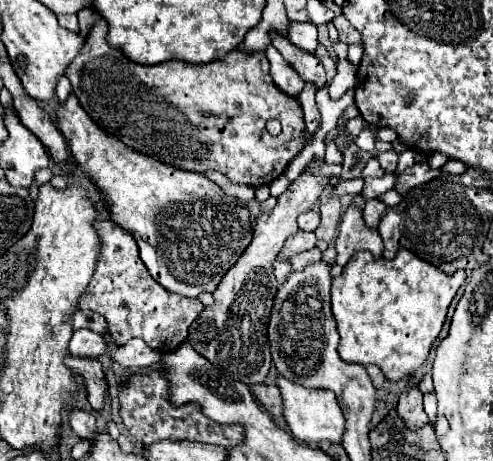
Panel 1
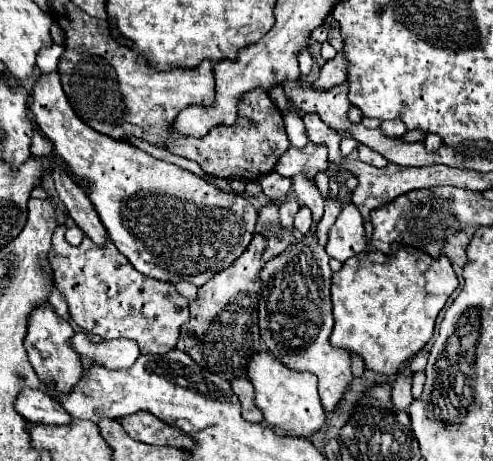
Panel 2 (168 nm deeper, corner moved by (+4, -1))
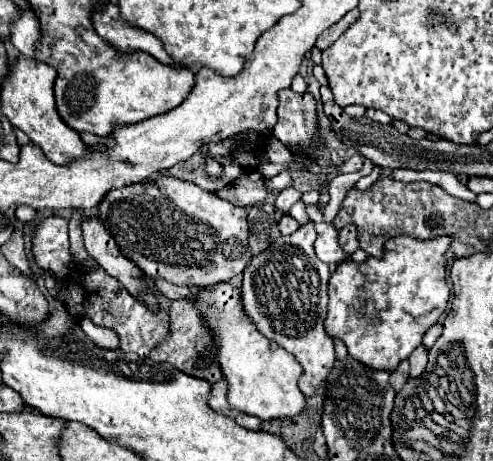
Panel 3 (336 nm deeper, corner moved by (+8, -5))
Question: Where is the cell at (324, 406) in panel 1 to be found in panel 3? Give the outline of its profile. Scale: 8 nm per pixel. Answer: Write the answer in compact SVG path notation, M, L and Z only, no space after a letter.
M236 276L230 282L196 288L196 292L190 296L204 320L204 326L216 340L216 362L220 364L220 370L228 382L228 402L236 410L258 416L260 420L296 416L306 404L304 394L298 390L302 366L292 354L256 330L242 306L240 286L242 276Z

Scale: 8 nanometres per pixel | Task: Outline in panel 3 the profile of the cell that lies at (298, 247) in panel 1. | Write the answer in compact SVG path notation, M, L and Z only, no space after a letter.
M286 188L286 190L282 190L282 192L278 194L276 206L278 206L284 214L288 214L290 208L292 208L292 204L296 204L296 202L300 200L300 196L302 196L302 192L298 192L298 190L294 190L294 188Z

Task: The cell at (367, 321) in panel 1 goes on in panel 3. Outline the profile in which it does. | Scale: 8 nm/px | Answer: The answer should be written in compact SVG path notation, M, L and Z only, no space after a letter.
M396 236L386 241L386 253L383 258L368 256L364 262L356 264L346 260L338 264L336 272L328 284L328 314L326 314L326 332L340 338L348 354L374 370L396 370L400 360L406 360L420 344L424 332L438 322L446 310L450 288L446 284L446 250L450 246L450 236L440 236L436 240L420 240L412 236Z

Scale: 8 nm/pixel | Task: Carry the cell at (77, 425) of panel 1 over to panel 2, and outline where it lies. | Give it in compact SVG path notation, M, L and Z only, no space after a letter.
M22 390L16 400L16 410L34 424L42 422L60 426L72 422L72 416L64 410L64 406L42 390Z

